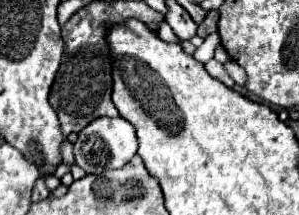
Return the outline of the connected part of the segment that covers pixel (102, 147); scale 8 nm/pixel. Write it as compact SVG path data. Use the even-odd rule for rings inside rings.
M100 117L92 121L86 129L82 129L82 133L78 133L78 141L74 143L76 165L80 165L86 173L92 175L102 175L108 169L118 169L126 165L136 155L136 151L138 151L138 141L136 141L134 127L122 117L116 119Z

